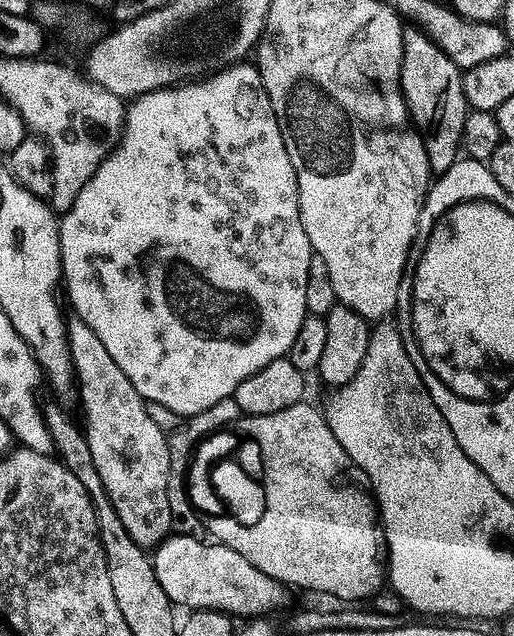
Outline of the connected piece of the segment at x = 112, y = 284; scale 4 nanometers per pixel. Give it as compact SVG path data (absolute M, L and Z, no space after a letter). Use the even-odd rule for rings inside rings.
M243 62L235 64L232 68L225 68L223 72L215 72L214 75L205 77L197 82L183 84L177 88L161 88L158 92L149 92L137 97L129 105L126 114L126 131L122 133L122 141L118 147L113 149L110 157L96 170L92 182L80 190L80 198L72 206L72 210L65 213L60 220L60 246L62 247L62 274L65 280L64 292L70 295L70 304L74 307L73 315L82 320L104 342L104 350L112 354L116 366L128 374L128 378L133 382L134 389L140 393L143 400L150 404L160 404L172 410L175 417L185 418L188 416L198 416L201 412L206 412L212 406L220 402L231 399L238 387L252 374L264 370L272 362L289 357L292 350L292 342L296 342L296 334L300 334L300 326L304 326L308 315L308 282L310 281L310 267L314 261L314 247L308 242L308 234L304 230L304 222L300 218L300 198L298 197L298 179L296 170L292 166L292 158L288 158L288 146L284 146L284 134L280 130L280 122L276 118L276 110L272 110L272 102L268 98L268 90L264 86L261 74L253 63Z

